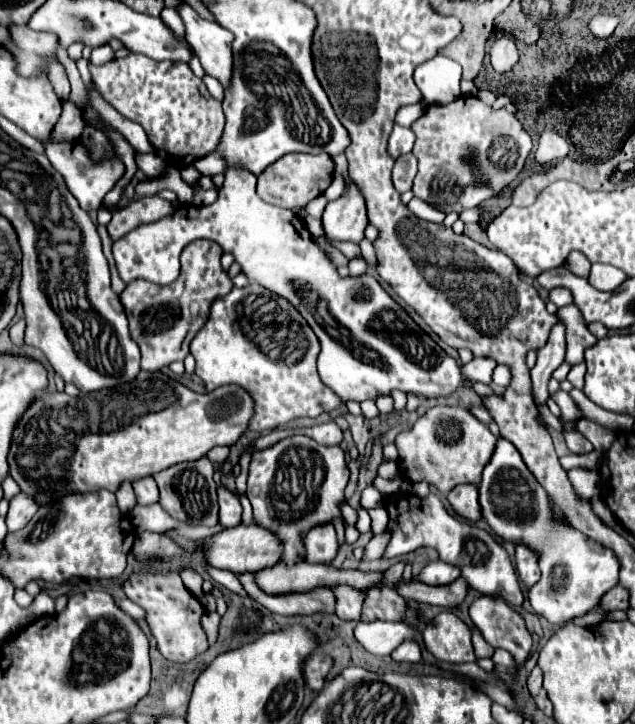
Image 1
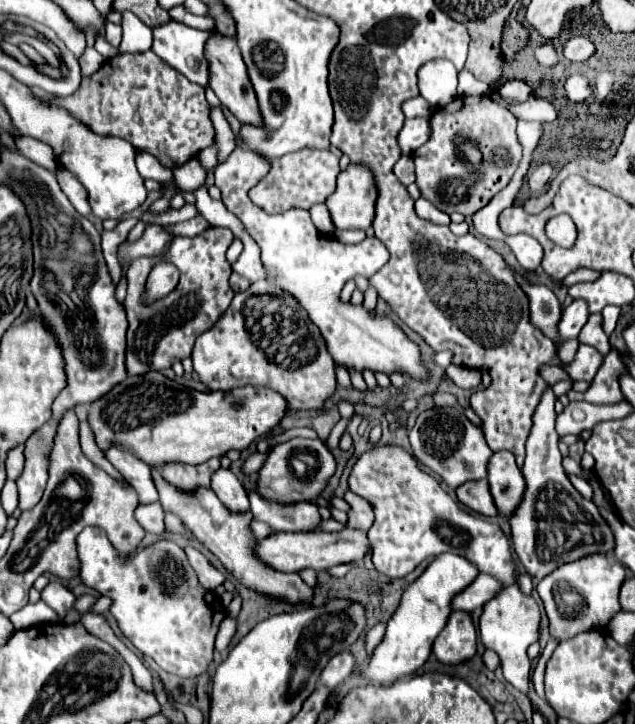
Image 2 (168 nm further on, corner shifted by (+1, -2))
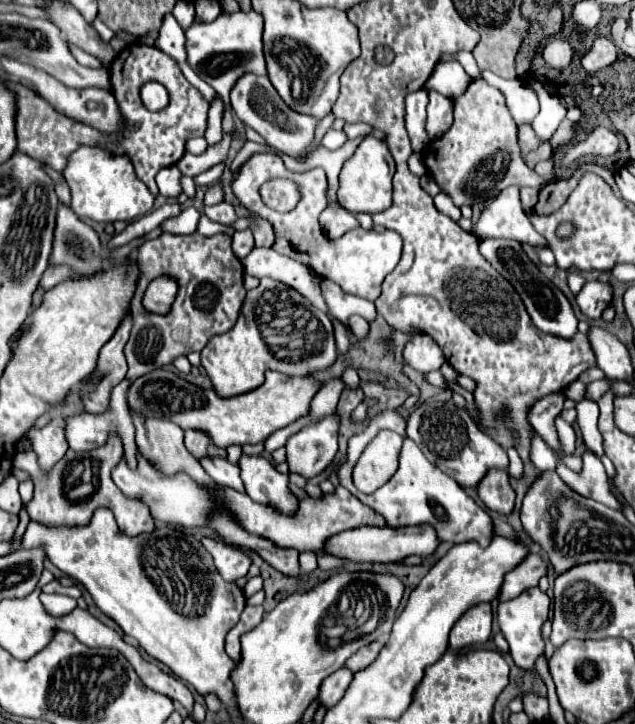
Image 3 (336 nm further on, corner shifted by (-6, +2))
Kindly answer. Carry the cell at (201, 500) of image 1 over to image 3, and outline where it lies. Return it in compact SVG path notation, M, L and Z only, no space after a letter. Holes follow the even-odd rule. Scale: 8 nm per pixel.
M186 431L184 443L188 447L188 451L196 457L226 457L226 449L216 447L212 443L212 439L208 439L208 435L204 435L204 431Z

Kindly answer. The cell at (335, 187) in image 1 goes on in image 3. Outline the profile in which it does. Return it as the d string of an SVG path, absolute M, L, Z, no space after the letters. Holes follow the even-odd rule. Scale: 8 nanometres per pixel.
M346 123L343 128L348 138L358 137L369 134L372 131L372 127L365 123Z

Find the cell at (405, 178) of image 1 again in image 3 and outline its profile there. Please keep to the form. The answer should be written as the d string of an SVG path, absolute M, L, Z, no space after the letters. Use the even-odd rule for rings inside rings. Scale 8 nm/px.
M412 153L412 157L410 157L410 161L408 161L408 167L410 167L410 171L414 173L414 175L418 175L418 177L422 177L424 173L426 173L426 167L424 167L424 161L422 161L422 155L420 153Z

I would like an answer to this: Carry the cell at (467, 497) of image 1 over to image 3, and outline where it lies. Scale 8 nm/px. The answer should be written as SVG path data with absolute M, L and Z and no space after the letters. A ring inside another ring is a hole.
M506 469L488 471L478 485L478 497L488 509L500 515L510 515L510 511L514 509L514 489L510 487L508 471Z

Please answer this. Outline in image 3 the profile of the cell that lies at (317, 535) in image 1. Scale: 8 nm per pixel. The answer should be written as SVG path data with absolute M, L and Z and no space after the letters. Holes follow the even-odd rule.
M242 455L238 461L240 479L248 497L258 503L276 505L282 511L296 509L296 495L288 489L288 475L278 473L262 455Z

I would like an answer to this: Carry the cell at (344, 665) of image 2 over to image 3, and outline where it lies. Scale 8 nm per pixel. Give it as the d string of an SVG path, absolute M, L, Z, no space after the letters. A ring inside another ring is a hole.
M374 641L374 643L362 647L358 653L354 653L354 655L346 661L346 667L352 669L352 671L362 671L362 669L366 669L366 667L378 657L378 653L382 651L382 647L384 647L384 643L380 643L380 641Z

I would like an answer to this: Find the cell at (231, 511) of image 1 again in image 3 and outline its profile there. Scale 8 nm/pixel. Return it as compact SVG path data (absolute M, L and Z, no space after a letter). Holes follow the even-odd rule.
M200 459L200 465L204 467L204 471L220 485L232 487L236 491L244 493L244 485L240 479L240 467L230 463L228 459Z

